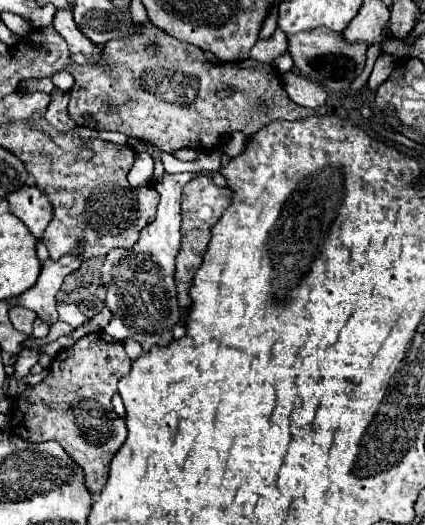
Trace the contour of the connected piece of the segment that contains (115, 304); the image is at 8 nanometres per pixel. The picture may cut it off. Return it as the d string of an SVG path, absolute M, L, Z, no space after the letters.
M183 172L153 181L161 201L155 221L141 229L139 241L131 249L113 249L103 261L101 285L107 289L105 305L111 311L111 321L103 329L113 339L133 339L149 353L151 347L165 347L173 341L173 327L181 323L181 307L175 285L175 259L181 249L181 191L193 179L193 173Z

